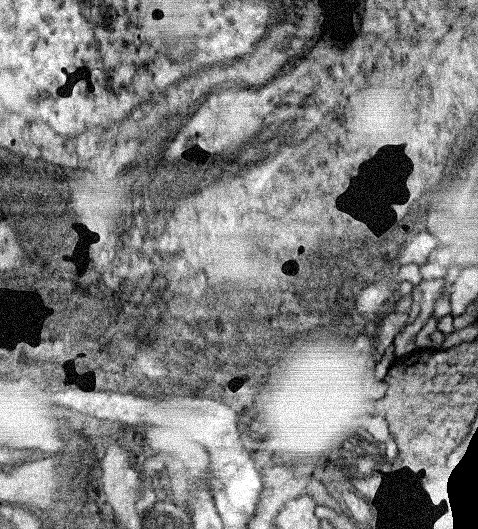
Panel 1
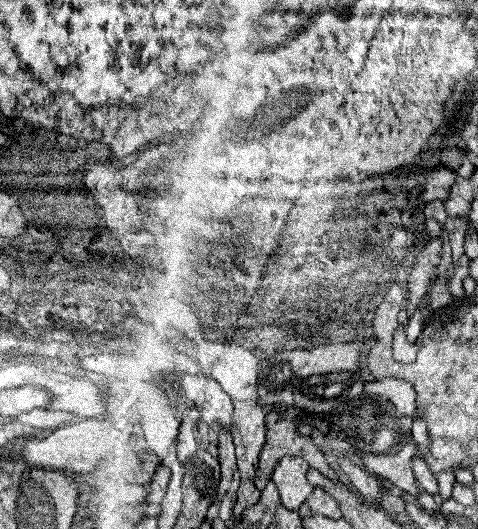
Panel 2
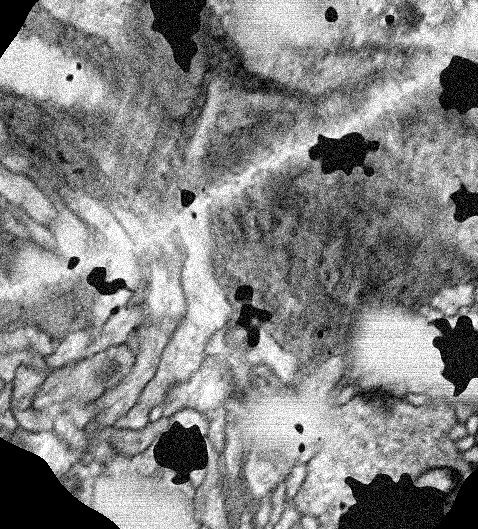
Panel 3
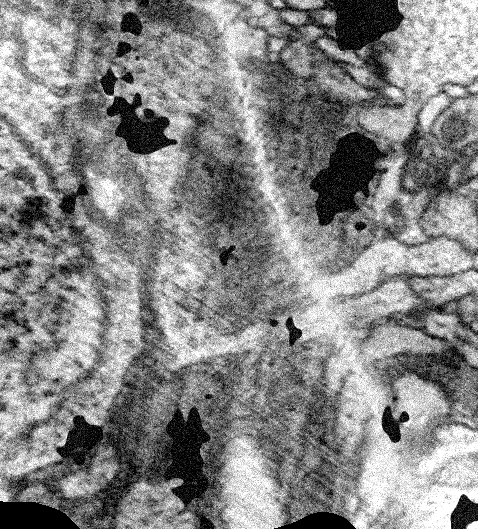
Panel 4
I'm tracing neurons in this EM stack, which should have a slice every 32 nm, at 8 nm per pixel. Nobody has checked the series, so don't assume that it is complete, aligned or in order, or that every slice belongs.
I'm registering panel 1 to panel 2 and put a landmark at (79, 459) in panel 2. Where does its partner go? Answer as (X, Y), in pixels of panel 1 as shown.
(44, 495)

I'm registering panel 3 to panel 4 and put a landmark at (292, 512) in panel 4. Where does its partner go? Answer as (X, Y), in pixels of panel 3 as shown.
(29, 107)

